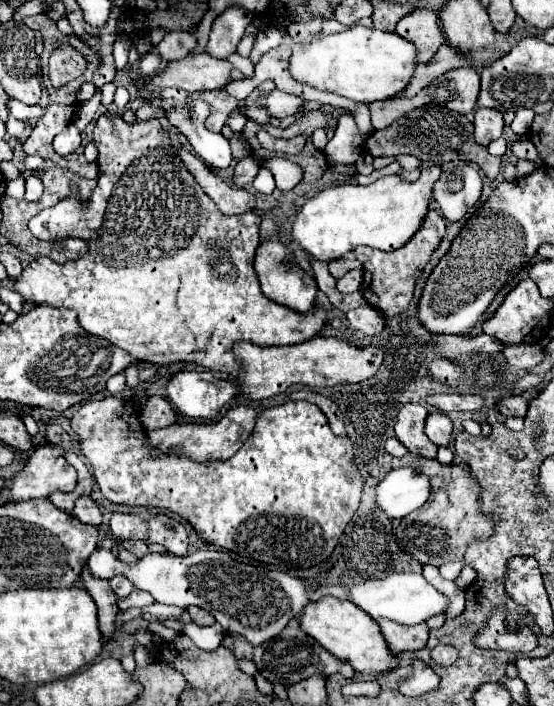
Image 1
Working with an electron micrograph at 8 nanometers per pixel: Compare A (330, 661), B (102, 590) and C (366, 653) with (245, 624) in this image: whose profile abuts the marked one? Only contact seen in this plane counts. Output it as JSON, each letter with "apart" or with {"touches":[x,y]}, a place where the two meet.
{"A":{"touches":[263,642]},"B":{"touches":[94,574]},"C":{"touches":[303,609]}}

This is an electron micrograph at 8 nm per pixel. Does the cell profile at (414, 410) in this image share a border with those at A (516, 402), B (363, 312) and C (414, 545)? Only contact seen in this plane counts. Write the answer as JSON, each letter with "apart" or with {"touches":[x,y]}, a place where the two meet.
{"A":"apart","B":"apart","C":{"touches":[426,457]}}

